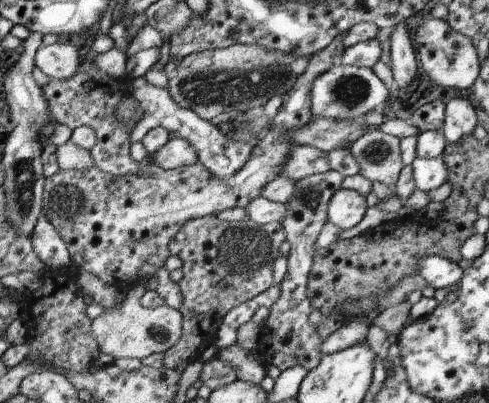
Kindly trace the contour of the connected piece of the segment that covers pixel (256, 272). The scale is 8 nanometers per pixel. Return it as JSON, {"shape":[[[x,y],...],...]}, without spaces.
{"shape":[[[217,215],[189,219],[168,246],[171,254],[182,260],[183,277],[178,282],[183,297],[182,335],[169,350],[149,355],[144,363],[157,369],[185,368],[191,348],[207,340],[205,335],[215,335],[219,320],[231,308],[271,286],[271,267],[279,256],[279,244],[285,240],[285,233],[281,223],[262,225],[251,219],[231,222],[220,220]]]}

